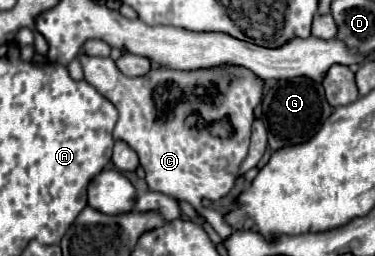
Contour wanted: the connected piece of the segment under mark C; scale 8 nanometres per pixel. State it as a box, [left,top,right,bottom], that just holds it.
[79,52,263,239]

